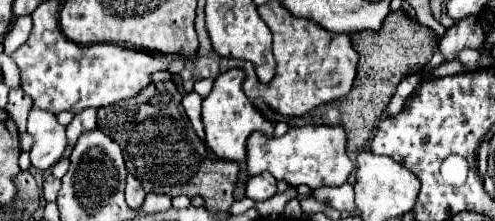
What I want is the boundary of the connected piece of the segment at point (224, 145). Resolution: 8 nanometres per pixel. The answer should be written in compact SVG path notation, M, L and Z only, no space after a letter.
M233 68L215 78L211 94L203 100L203 124L205 124L205 142L207 146L223 160L233 160L243 164L247 158L247 138L251 132L259 130L267 136L273 136L275 124L265 120L265 116L251 104L243 92L245 70Z

